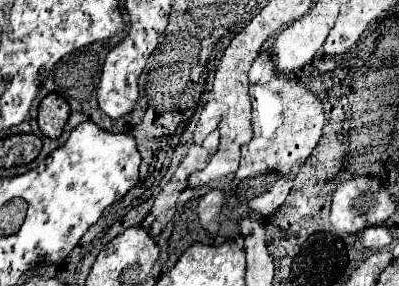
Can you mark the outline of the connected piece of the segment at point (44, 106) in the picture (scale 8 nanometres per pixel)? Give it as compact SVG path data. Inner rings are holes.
M48 93L38 107L40 131L50 139L60 137L62 127L68 121L68 115L70 115L70 105L64 101L64 97L60 97L58 93Z

